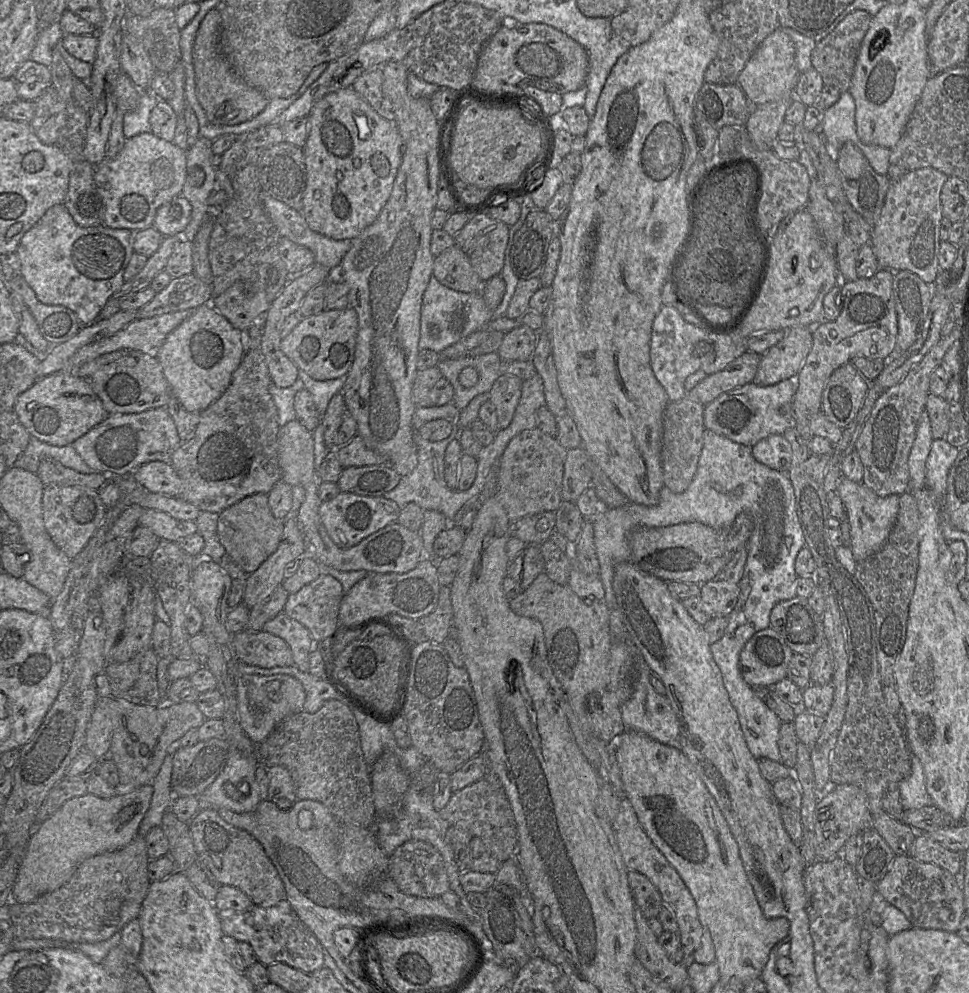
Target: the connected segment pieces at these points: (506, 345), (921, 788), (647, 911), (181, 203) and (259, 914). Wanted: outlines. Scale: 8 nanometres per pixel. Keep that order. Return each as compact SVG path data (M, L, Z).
M521 324L505 333L497 353L502 361L531 360L538 333Z
M910 751L911 772L898 783L900 802L904 810L931 806L932 800L926 790L923 767L919 759Z
M628 870L628 882L634 902L646 919L657 918L664 902L659 890L643 874Z
M182 195L175 196L157 209L152 226L164 237L182 237L191 212L189 201Z
M286 899L274 906L253 905L243 913L220 916L224 935L231 936L238 942L249 943L255 951L258 961L265 966L273 963L286 963L307 974L324 967L324 948L299 919Z

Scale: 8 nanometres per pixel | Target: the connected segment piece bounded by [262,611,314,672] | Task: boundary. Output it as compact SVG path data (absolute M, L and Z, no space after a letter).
M283 611L266 622L262 631L269 632L286 641L292 651L294 665L302 672L309 672L309 655L314 641L305 626L287 616Z

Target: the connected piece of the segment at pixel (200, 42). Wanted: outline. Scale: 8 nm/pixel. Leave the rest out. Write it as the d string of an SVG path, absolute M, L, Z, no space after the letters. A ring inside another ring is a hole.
M213 8L201 21L192 51L196 96L211 124L231 126L256 117L270 100L262 92L245 83L234 72L220 49L220 28L220 13Z

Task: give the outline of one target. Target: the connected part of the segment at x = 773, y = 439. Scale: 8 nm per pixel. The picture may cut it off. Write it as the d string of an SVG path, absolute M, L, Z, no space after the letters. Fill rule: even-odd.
M784 434L770 435L752 447L754 458L774 469L787 473L792 460L792 447Z

